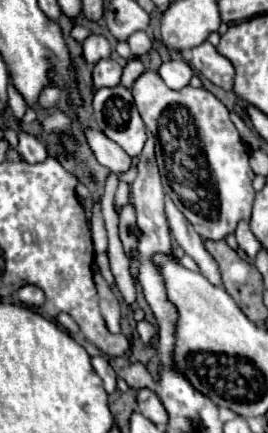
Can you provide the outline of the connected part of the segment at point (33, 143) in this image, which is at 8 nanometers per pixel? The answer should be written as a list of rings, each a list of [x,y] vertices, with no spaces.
[[[18,132],[18,138],[20,138],[20,144],[16,148],[16,152],[20,154],[20,158],[24,162],[30,162],[30,164],[36,164],[36,162],[44,162],[48,152],[44,148],[42,142],[38,142],[34,136],[26,134],[26,132]]]

